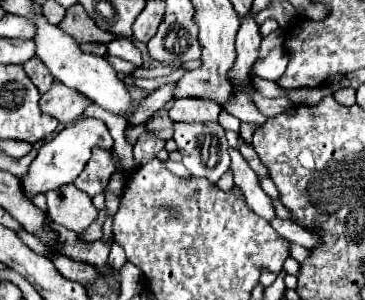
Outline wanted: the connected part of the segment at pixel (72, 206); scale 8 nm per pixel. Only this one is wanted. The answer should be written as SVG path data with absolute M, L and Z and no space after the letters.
M73 184L61 186L59 190L49 190L45 198L49 218L77 234L87 230L87 226L97 218L97 208L91 204L91 198Z

